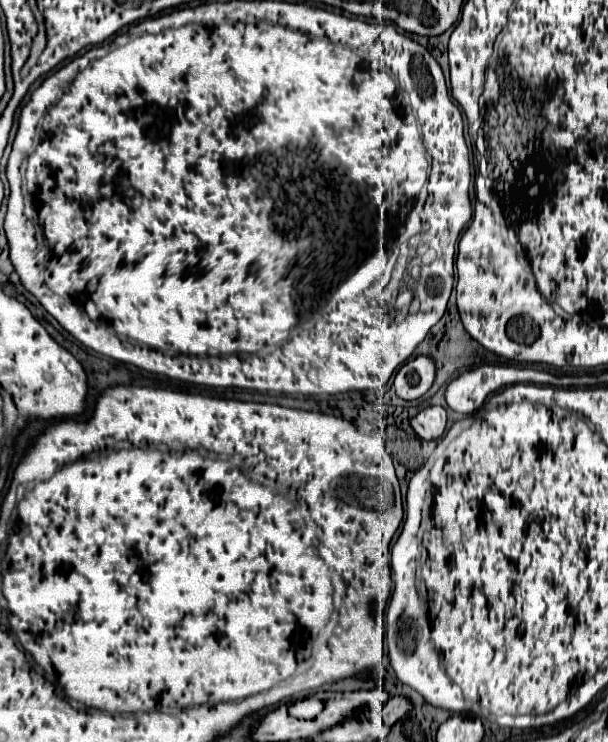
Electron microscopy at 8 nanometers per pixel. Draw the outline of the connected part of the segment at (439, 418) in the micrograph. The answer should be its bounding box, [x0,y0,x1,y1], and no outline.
[411,406,447,440]

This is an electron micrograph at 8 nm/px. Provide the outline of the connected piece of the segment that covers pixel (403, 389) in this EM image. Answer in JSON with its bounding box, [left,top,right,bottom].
[393,354,435,400]

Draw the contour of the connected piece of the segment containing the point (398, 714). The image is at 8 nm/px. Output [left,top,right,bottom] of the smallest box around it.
[383,696,413,726]

